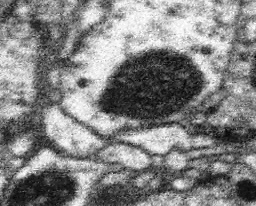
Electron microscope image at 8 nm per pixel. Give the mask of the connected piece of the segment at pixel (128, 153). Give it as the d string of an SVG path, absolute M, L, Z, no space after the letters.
M109 141L107 146L101 148L95 158L108 162L110 165L120 164L128 170L146 171L151 166L151 154L142 147L136 147L127 143Z

